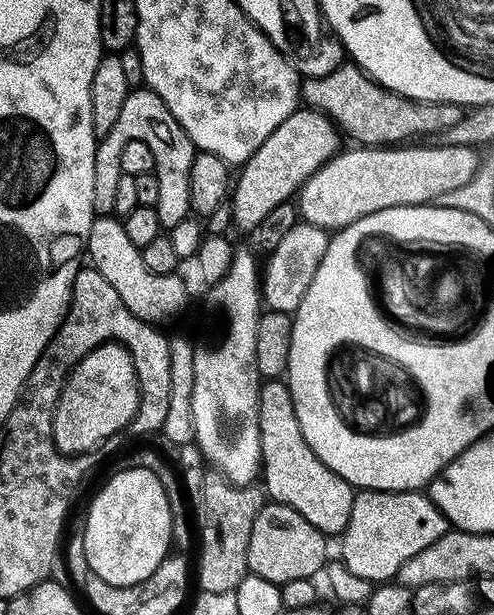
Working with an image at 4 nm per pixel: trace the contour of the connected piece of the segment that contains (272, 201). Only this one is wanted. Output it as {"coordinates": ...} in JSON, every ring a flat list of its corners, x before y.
{"coordinates":[[297,109,289,117,285,117,285,121,281,121,281,125,277,125,277,129,273,129,273,133,265,137,261,149,257,149,257,153,250,155,246,163,242,164,240,171,243,172,234,180,233,190,229,195,229,210,234,226,236,228,239,226,247,233,254,232,255,227,261,225,261,221,265,221,265,217,272,209,277,209,277,205,298,196,303,183,309,181,309,177,313,177,317,169,324,167,333,156,339,154,341,150,339,139,341,140,341,132,335,126,335,122,319,111]]}

